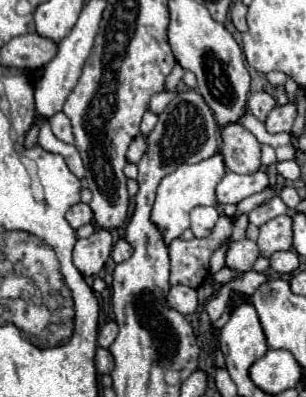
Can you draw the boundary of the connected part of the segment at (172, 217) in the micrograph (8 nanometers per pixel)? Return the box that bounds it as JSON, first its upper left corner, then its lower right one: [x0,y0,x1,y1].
[151,153,225,245]

